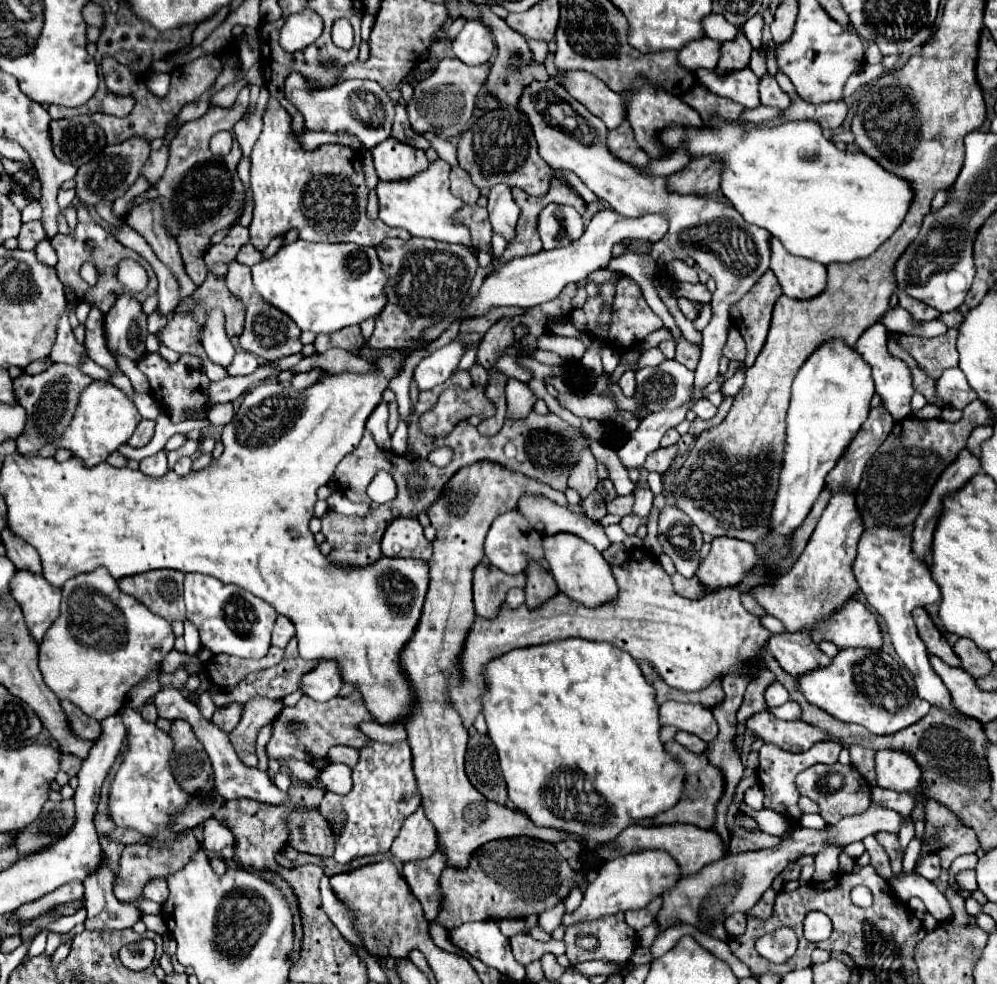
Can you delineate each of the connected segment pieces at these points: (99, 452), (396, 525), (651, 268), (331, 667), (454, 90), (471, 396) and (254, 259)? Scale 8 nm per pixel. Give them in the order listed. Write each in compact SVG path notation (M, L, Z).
M94 380L82 394L80 394L80 402L76 408L76 414L70 422L70 426L66 428L66 432L62 434L60 440L56 440L54 444L44 446L38 454L42 456L54 456L58 448L68 448L74 452L74 456L82 458L86 466L94 466L104 462L120 444L128 442L128 438L134 434L138 422L140 422L140 414L136 410L136 406L126 398L124 392L120 392L116 386L112 386L110 382L104 380Z
M396 518L382 538L382 554L388 558L414 558L430 562L432 544L426 540L424 528L416 518Z
M626 252L618 258L613 258L607 268L624 272L626 276L630 276L644 292L644 296L648 298L648 306L652 306L652 310L664 320L664 326L672 332L674 338L680 336L680 330L674 322L674 318L670 316L668 308L664 306L664 302L660 300L658 292L652 286L652 280L656 276L656 262L652 260L650 254L638 254L638 252Z
M320 662L312 672L302 678L302 690L316 702L326 702L336 698L344 680L340 678L340 664L338 662Z
M458 58L440 60L438 68L414 88L414 96L406 108L412 128L418 134L434 132L444 138L464 134L468 130L468 120L474 110L476 94L484 86L488 74L490 74L490 64L468 66L468 64L460 62Z
M448 388L442 392L438 404L420 418L420 426L428 436L448 434L460 418L468 418L474 414L484 414L484 418L494 416L494 406L484 396L484 388L458 390Z
M246 244L242 246L242 250L238 252L238 258L236 258L240 264L246 264L246 266L254 266L258 264L258 260L262 260L262 252L258 252L252 244Z

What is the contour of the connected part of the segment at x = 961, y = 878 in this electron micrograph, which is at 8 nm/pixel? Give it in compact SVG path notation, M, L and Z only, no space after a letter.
M962 870L962 872L958 872L954 876L954 880L956 880L956 886L962 888L962 890L968 890L968 892L976 890L976 874L974 874L974 870Z

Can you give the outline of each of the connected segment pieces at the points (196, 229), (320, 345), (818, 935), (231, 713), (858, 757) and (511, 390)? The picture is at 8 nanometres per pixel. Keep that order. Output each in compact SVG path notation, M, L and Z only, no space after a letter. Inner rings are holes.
M246 84L240 90L232 108L214 106L202 118L186 122L180 128L178 136L170 142L170 158L168 158L168 166L166 166L166 172L162 174L162 178L152 188L148 188L144 194L136 196L128 206L128 212L130 212L132 208L140 206L142 202L148 202L148 200L160 202L162 210L164 210L164 226L176 238L182 258L184 258L184 264L186 264L186 272L196 286L200 286L206 278L206 266L202 260L196 258L198 252L202 248L206 248L206 244L214 232L228 226L232 220L236 220L242 214L242 200L244 200L244 186L242 186L242 182L238 178L238 170L236 170L236 166L242 158L238 140L234 140L234 146L232 146L230 154L226 154L226 156L214 156L208 148L208 142L220 130L232 132L234 124L248 110L248 102L250 102L248 96L250 96L250 86Z
M346 326L344 330L332 332L332 334L318 334L314 340L316 350L330 350L330 348L344 348L344 350L364 350L366 340L362 336L360 326Z
M812 910L804 918L804 938L810 942L826 940L832 934L832 920L826 914L820 914L818 910Z
M238 702L228 704L228 706L218 706L216 708L216 714L214 714L216 726L222 728L224 732L230 732L240 722L242 712L244 712L244 706L240 706Z
M852 746L848 748L850 756L852 756L852 766L870 782L870 786L876 784L876 776L874 776L874 750L862 748L862 746Z
M508 378L506 402L508 402L508 414L506 414L508 418L524 418L532 410L536 396L524 382L516 378Z

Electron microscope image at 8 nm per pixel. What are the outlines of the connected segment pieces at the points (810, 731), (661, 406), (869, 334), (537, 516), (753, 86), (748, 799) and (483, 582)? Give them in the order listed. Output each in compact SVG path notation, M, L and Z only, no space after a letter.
M764 710L764 712L748 718L746 728L756 738L764 740L766 744L780 746L782 750L788 750L788 752L804 752L814 742L830 740L830 736L824 734L822 730L818 730L802 720L796 720L796 722L778 720L770 710Z
M676 360L646 366L636 372L636 396L646 402L650 412L676 410L692 398L694 372Z
M878 320L876 324L872 324L868 330L864 330L864 334L858 338L856 342L856 350L862 354L862 358L872 366L872 378L875 384L875 392L878 392L884 400L884 408L888 408L888 412L892 414L892 418L898 422L900 418L912 414L910 410L910 398L914 394L912 390L912 376L910 376L910 370L908 366L898 360L898 358L892 358L888 354L888 348L886 348L886 326Z
M524 492L518 500L516 510L536 528L540 534L556 534L556 532L570 532L592 546L596 546L600 552L610 546L610 540L606 538L600 524L592 522L588 516L580 512L572 512L566 506L556 504L554 500L546 498L544 494L532 494Z
M750 66L744 70L730 70L728 74L718 74L718 70L706 70L700 68L696 70L698 80L714 94L726 96L744 108L756 108L760 106L758 98L758 78L752 72Z
M760 786L748 788L746 794L744 794L744 802L746 802L746 806L752 808L752 810L762 810L762 806L764 806L764 794L762 794Z
M478 564L474 568L474 606L476 614L484 618L496 616L506 592L514 586L524 588L524 574L504 574L492 564Z

